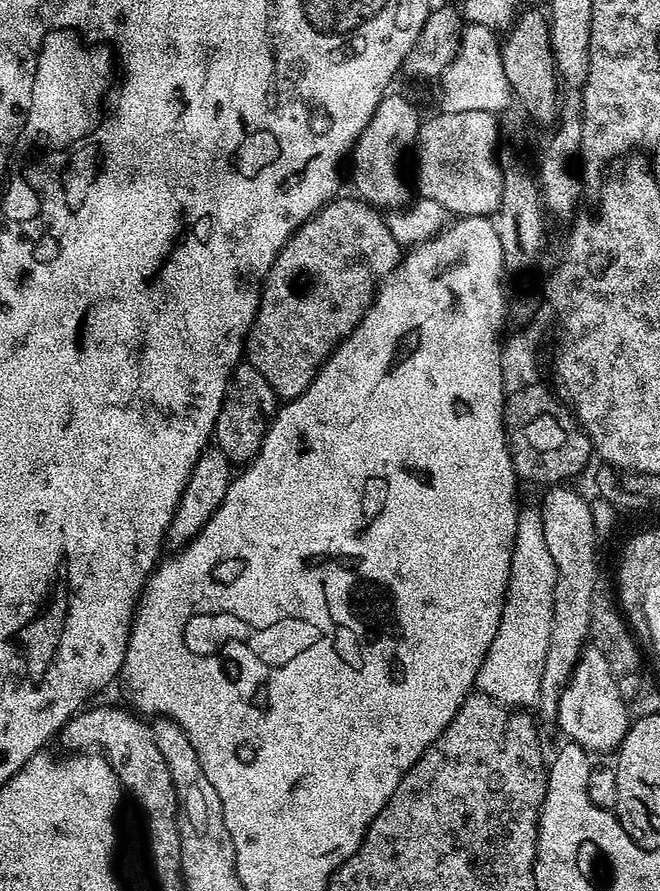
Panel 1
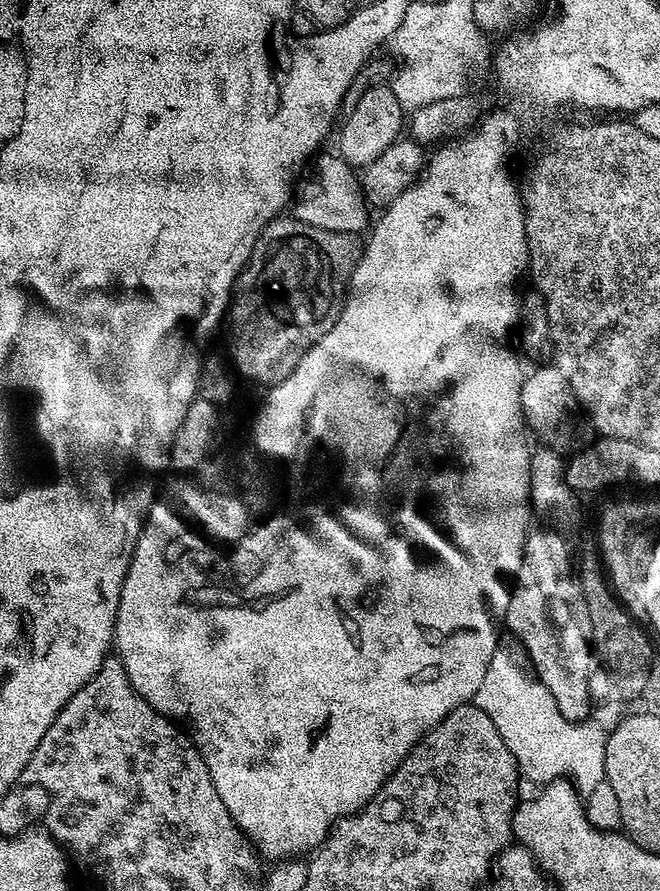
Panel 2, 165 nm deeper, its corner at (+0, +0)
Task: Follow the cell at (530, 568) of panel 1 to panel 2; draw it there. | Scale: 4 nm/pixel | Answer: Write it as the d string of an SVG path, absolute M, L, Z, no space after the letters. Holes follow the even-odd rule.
M501 643L494 650L474 703L490 717L494 726L498 726L498 734L502 734L502 742L506 742L510 754L514 754L516 767L525 781L533 780L536 786L543 786L552 780L567 778L577 793L585 798L606 778L605 729L593 722L574 726L573 721L562 718L554 697L550 690L546 690L543 680L537 678L523 648L519 643L511 643Z

